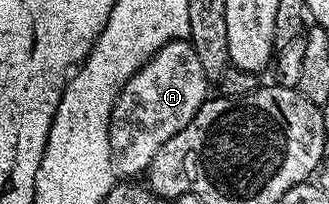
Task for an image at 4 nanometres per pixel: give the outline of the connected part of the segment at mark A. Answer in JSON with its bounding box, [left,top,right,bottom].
[108,41,210,177]

